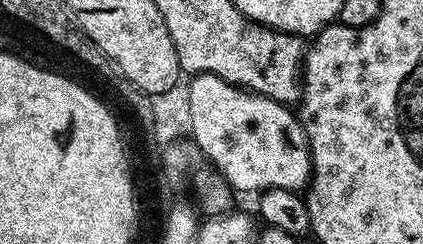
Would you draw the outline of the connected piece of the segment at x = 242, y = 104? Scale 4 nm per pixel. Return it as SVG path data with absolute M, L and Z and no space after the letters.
M210 73L196 74L188 82L190 91L191 141L201 149L202 155L217 171L220 179L231 190L260 195L266 189L292 189L301 191L313 176L313 160L309 150L309 140L305 128L301 126L300 116L290 106L273 101L258 93L240 89L238 85L227 83Z

